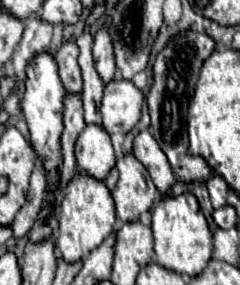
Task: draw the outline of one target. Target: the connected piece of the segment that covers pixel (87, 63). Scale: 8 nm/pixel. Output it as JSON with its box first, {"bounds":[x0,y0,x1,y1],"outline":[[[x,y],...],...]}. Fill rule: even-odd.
{"bounds":[77,31,103,125],"outline":[[[87,31],[77,37],[77,45],[81,49],[79,53],[79,65],[83,71],[83,109],[85,109],[85,123],[87,125],[101,125],[101,95],[103,95],[103,83],[95,71],[93,63],[92,45],[93,37]]]}

